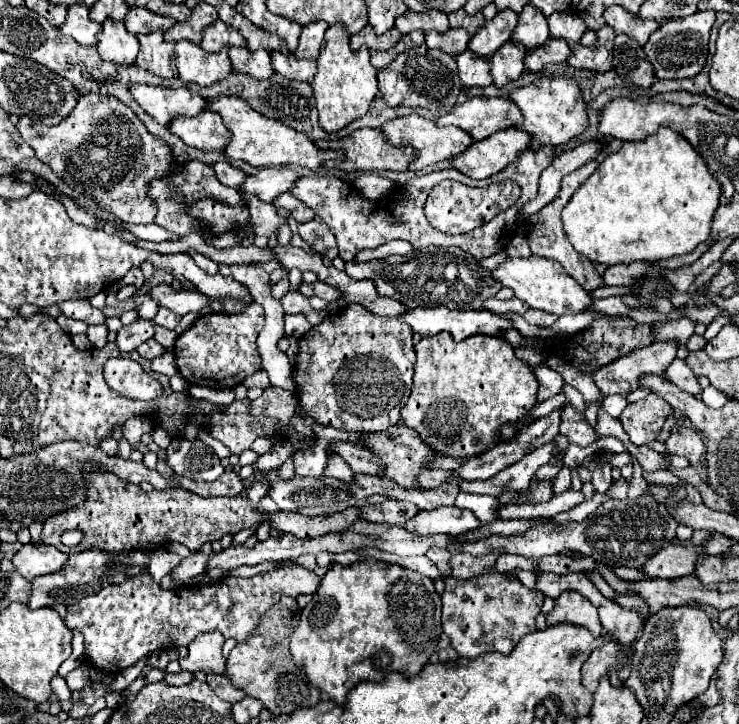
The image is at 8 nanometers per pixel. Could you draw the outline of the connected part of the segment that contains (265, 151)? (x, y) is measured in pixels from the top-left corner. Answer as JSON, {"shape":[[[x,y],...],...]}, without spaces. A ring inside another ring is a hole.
{"shape":[[[217,95],[207,101],[207,109],[219,113],[223,117],[225,127],[231,131],[231,141],[225,147],[225,155],[229,159],[241,159],[251,167],[281,167],[281,165],[299,165],[307,169],[319,169],[323,161],[341,159],[341,153],[331,149],[319,149],[311,139],[303,133],[283,125],[281,121],[269,119],[257,111],[253,111],[241,97],[237,95]]]}

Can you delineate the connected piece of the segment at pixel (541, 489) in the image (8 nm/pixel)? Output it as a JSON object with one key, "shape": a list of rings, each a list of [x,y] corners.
{"shape":[[[535,477],[531,479],[531,485],[529,489],[525,491],[525,495],[529,497],[527,503],[547,503],[551,497],[553,497],[553,483],[551,481],[537,481]]]}

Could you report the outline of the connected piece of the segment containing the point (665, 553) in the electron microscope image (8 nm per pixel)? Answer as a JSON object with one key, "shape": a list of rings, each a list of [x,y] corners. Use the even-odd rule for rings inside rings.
{"shape":[[[667,545],[657,555],[653,555],[641,571],[649,579],[677,579],[693,573],[693,563],[697,561],[697,553],[703,553],[701,545],[697,547],[681,547],[681,545]]]}

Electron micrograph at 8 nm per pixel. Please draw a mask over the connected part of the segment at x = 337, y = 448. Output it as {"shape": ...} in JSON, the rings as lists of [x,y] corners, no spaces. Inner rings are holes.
{"shape":[[[336,441],[333,450],[349,464],[355,474],[378,476],[383,473],[383,465],[369,449],[348,441]]]}

